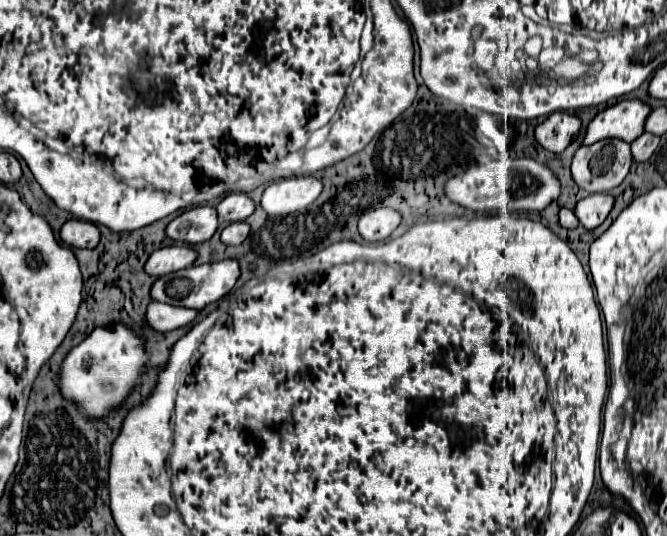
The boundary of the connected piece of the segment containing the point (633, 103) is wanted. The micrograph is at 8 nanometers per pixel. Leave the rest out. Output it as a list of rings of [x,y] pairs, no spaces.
[[[621,100],[615,106],[599,112],[587,126],[583,144],[595,144],[605,138],[619,138],[625,142],[637,140],[645,132],[645,118],[651,114],[649,104],[641,100]]]

